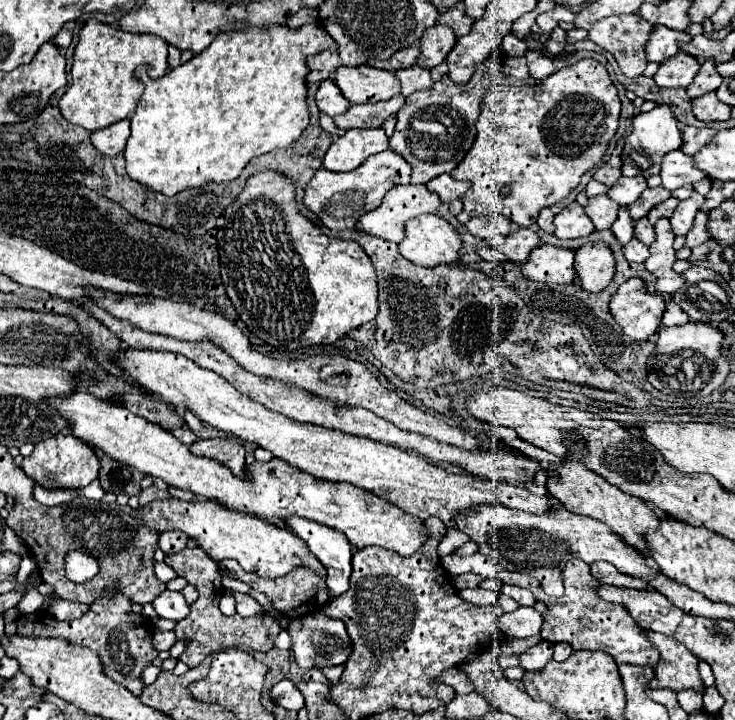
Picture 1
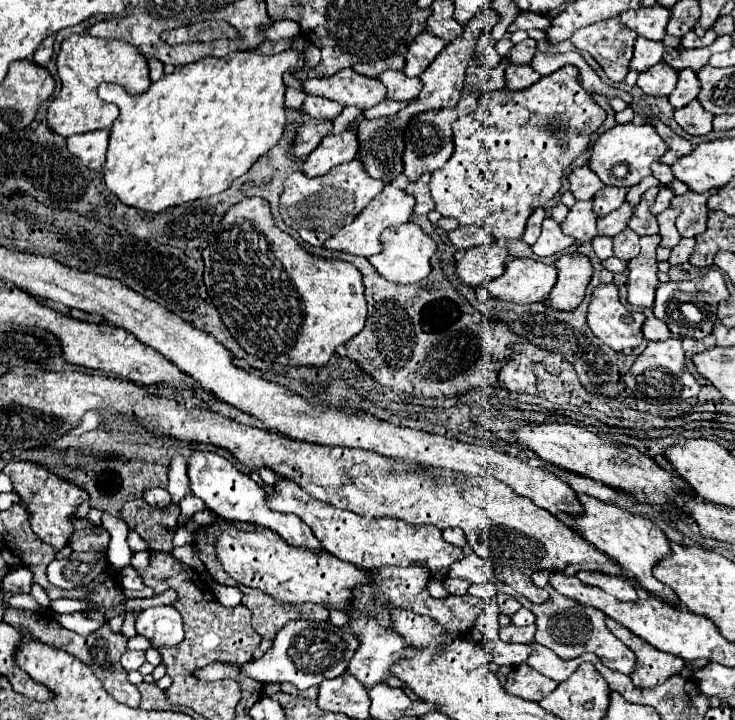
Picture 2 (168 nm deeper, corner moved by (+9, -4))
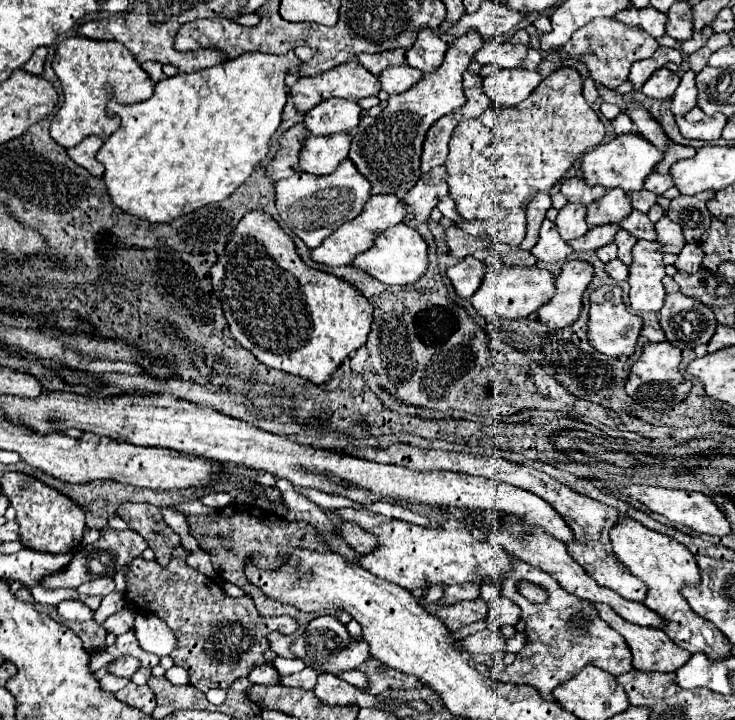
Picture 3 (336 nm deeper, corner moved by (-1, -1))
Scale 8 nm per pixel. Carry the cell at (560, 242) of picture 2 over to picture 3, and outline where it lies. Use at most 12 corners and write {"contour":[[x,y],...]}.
{"contour":[[544,220],[532,254],[542,262],[560,262],[572,248],[554,222]]}

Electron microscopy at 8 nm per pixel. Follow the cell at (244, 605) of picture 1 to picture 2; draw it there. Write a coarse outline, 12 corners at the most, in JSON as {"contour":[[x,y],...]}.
{"contour":[[214,585],[216,599],[224,607],[236,607],[242,601],[238,587]]}

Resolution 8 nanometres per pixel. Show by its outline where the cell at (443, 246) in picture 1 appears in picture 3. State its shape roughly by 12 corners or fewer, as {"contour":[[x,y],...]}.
{"contour":[[396,224],[350,264],[382,284],[414,284],[426,242]]}

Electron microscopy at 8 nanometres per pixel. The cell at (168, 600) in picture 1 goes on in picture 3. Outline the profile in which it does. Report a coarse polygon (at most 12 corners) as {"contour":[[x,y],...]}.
{"contour":[[136,614],[140,648],[168,656],[174,632],[154,614]]}

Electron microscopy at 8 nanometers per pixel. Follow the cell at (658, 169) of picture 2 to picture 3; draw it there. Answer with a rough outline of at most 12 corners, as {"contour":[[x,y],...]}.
{"contour":[[652,172],[644,190],[662,194],[672,186],[670,174]]}

